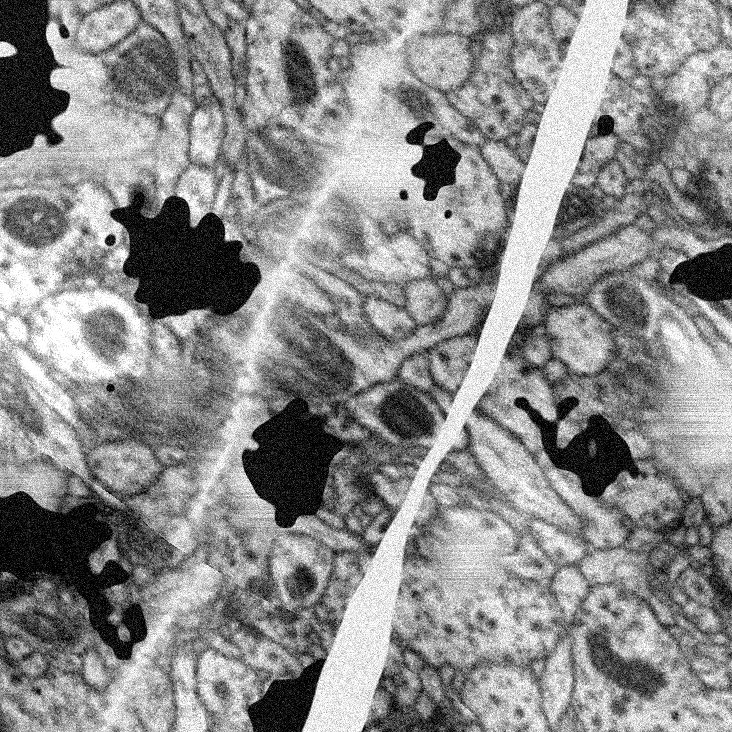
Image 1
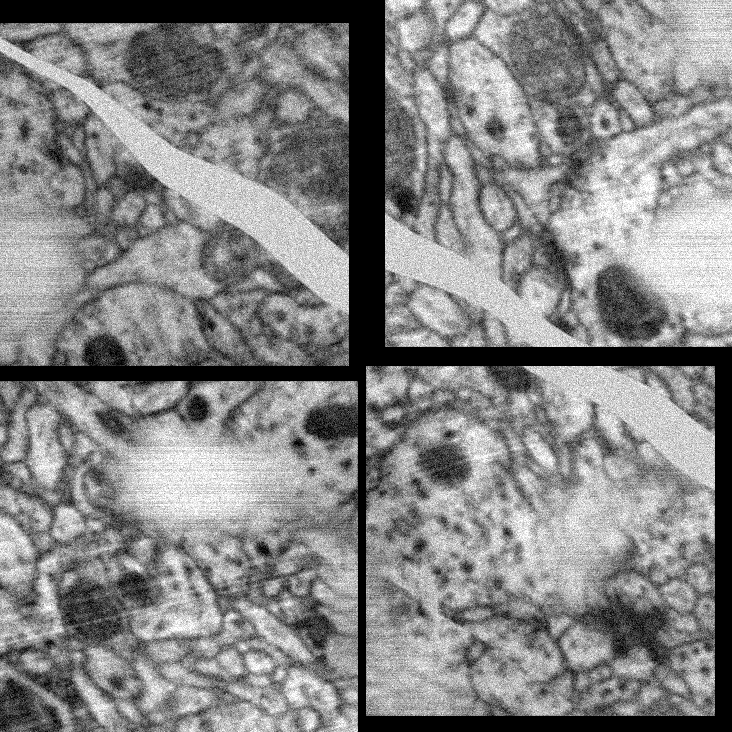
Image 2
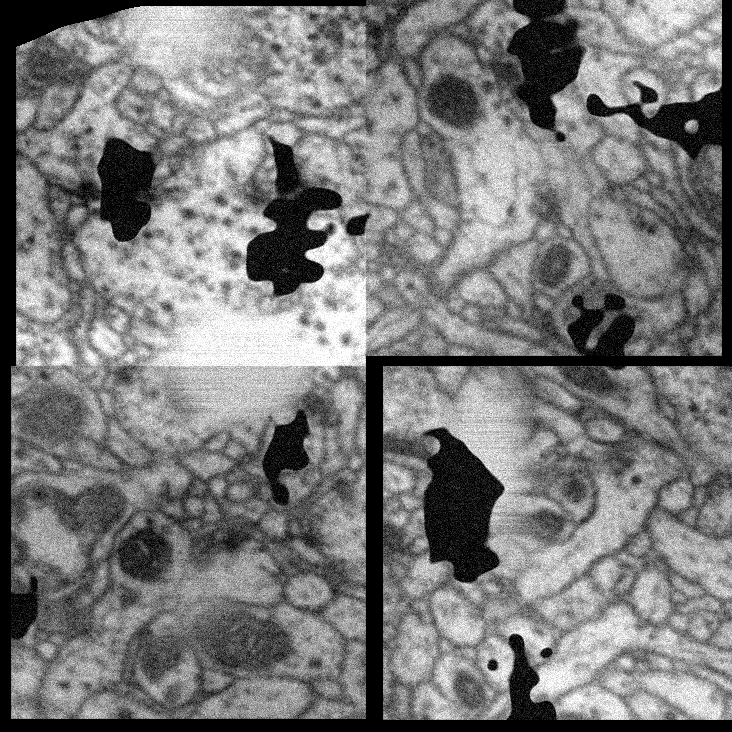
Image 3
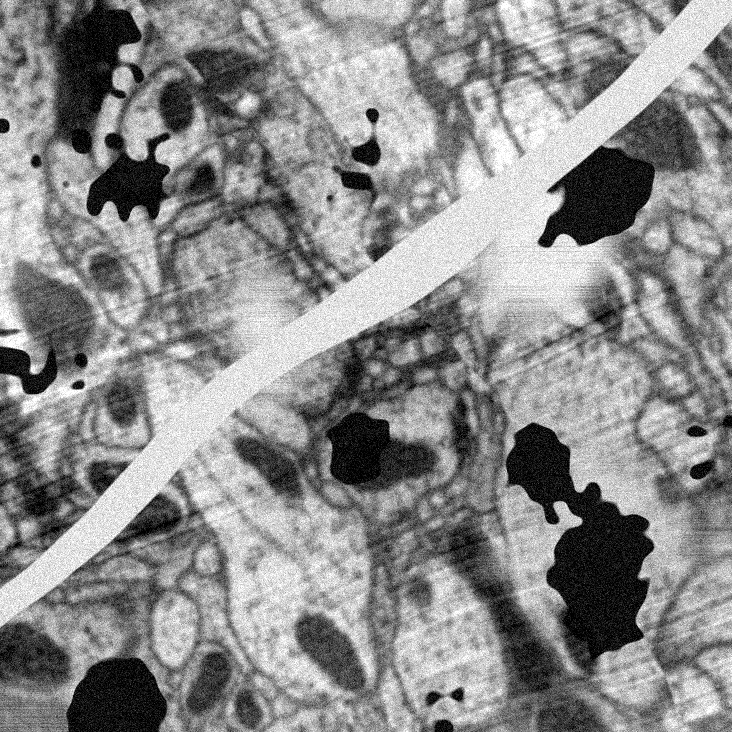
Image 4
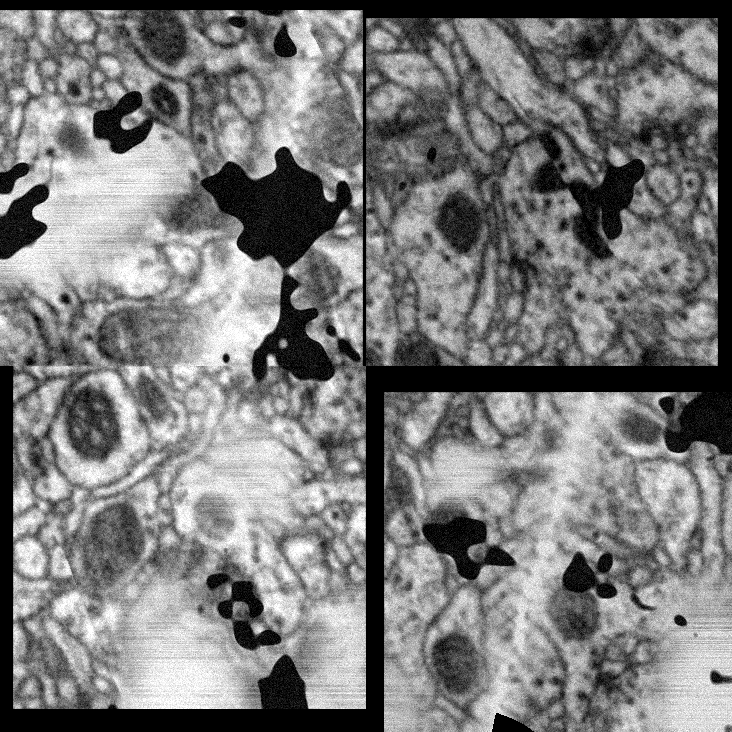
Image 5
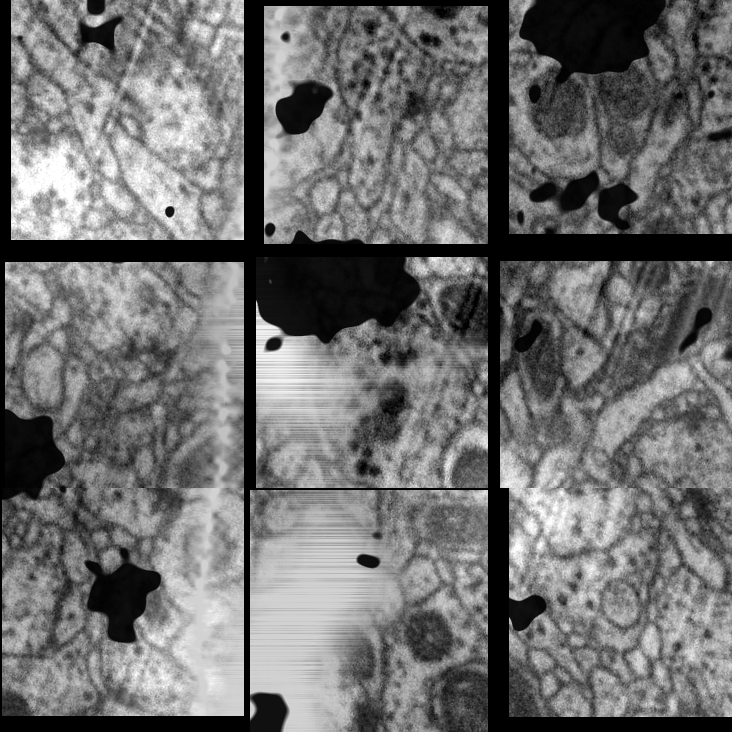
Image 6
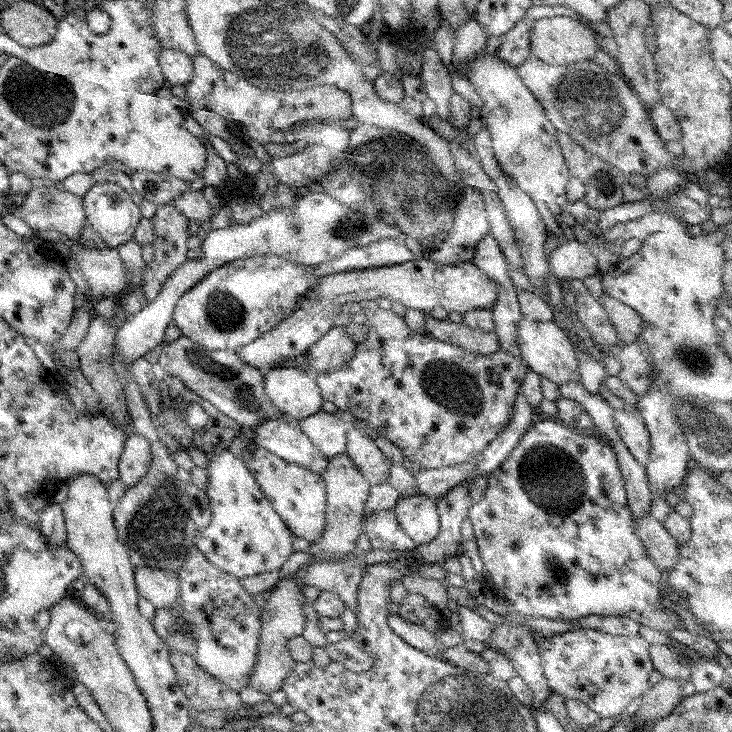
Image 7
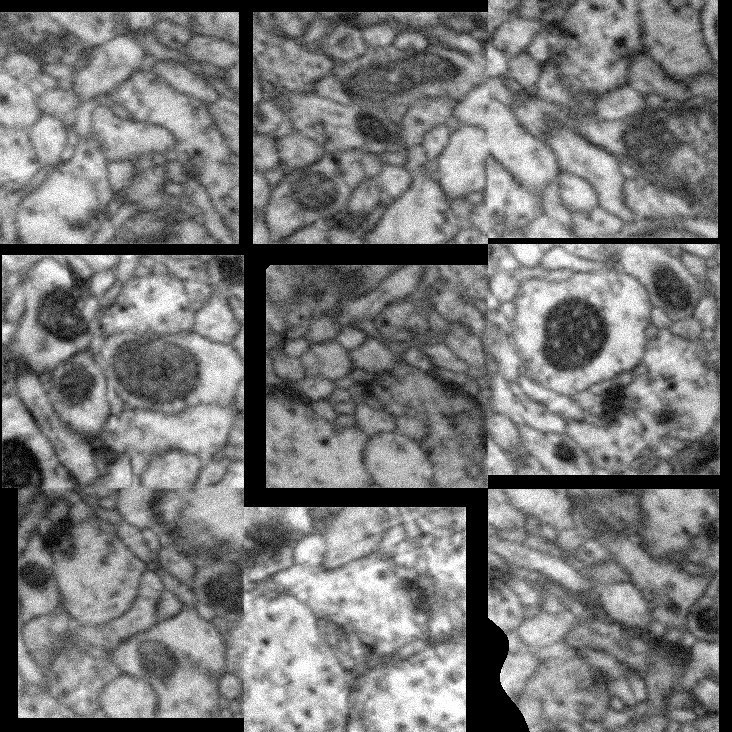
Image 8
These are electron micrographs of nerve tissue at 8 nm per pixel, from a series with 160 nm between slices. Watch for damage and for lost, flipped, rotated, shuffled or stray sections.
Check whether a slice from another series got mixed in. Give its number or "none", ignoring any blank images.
4

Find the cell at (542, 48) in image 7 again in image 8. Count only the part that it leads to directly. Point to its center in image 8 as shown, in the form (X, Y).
(130, 701)

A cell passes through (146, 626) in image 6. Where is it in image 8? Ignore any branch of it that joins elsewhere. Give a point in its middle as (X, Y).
(29, 590)

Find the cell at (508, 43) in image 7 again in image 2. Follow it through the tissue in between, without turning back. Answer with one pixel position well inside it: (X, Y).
(463, 25)

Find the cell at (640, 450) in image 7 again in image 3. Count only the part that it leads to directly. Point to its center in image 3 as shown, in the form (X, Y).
(109, 343)

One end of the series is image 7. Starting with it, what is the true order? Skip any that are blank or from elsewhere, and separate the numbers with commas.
7, 2, 3, 8, 1, 5, 6

